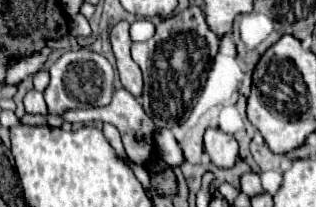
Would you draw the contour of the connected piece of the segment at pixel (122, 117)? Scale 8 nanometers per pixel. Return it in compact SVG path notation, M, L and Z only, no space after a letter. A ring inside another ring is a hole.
M124 87L122 89L116 89L114 95L112 95L112 101L106 105L106 107L94 107L94 109L68 109L66 113L46 113L44 115L48 125L50 127L60 127L64 121L70 121L70 123L76 123L76 121L104 121L104 123L112 123L114 127L118 127L120 135L122 135L122 143L124 143L124 149L126 149L126 155L140 163L140 165L148 165L150 159L152 159L152 153L154 153L154 141L152 141L152 135L154 135L154 123L150 121L150 117L144 113L142 105L134 99L134 95L130 95Z

